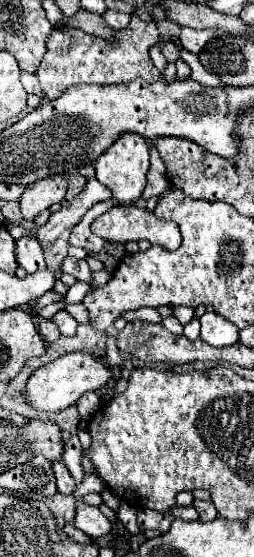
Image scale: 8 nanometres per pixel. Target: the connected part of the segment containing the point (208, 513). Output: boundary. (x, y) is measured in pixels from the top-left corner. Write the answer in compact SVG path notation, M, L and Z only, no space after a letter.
M193 500L193 506L195 506L195 510L199 512L199 520L203 520L203 522L209 522L209 520L213 520L213 518L217 518L217 508L213 506L213 502L211 500Z

